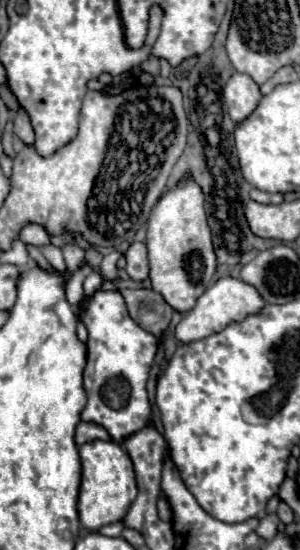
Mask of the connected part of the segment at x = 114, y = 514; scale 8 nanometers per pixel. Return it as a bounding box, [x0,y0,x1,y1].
[77,440,137,530]

